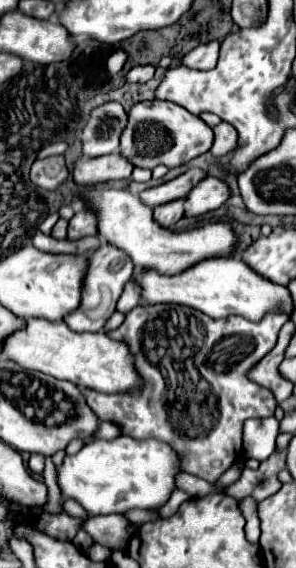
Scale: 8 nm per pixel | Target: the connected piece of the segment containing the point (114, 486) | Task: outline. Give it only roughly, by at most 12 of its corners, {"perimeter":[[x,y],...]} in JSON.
{"perimeter":[[123,435],[65,455],[63,495],[91,517],[161,509],[179,453]]}

